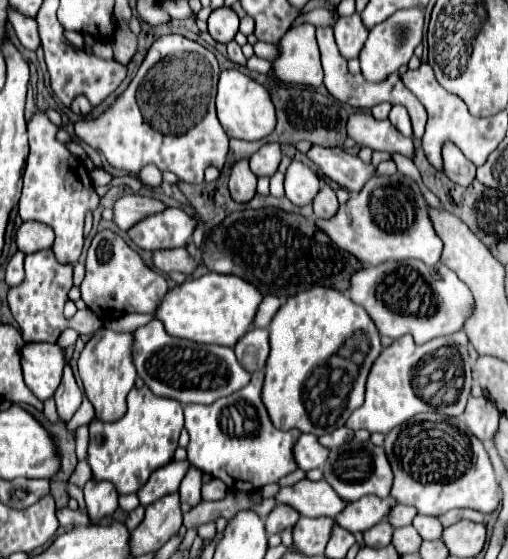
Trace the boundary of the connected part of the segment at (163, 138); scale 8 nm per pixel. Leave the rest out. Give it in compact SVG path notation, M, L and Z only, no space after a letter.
M162 35L112 107L98 119L82 119L74 125L76 137L102 151L112 167L126 173L152 163L160 171L176 173L184 183L202 183L206 167L224 167L230 143L214 107L218 75L218 61L206 47L182 35Z

